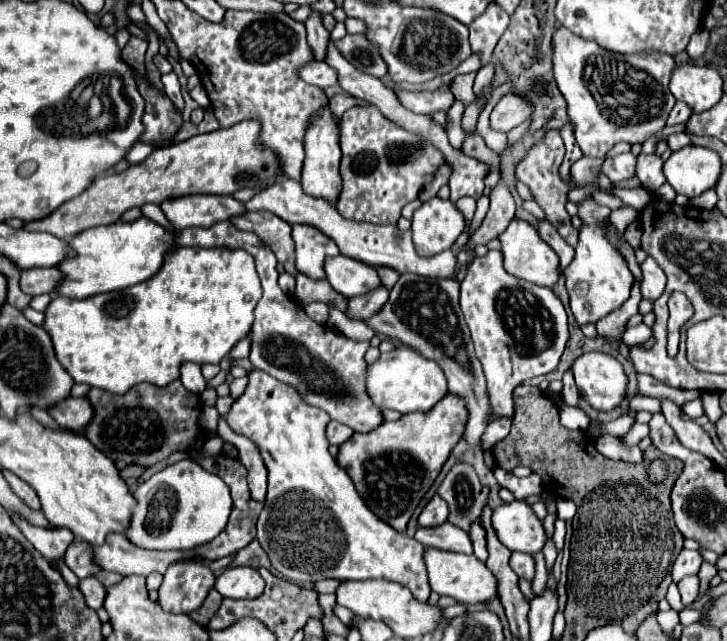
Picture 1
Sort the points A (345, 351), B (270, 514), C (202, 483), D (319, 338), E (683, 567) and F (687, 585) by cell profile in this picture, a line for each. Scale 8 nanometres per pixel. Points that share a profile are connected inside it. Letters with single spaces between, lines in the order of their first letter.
A D
B
C
E
F

